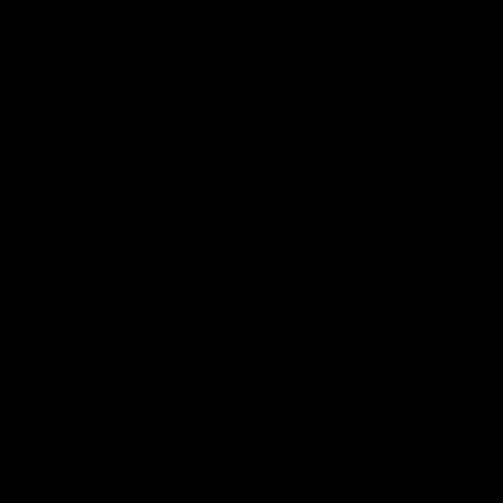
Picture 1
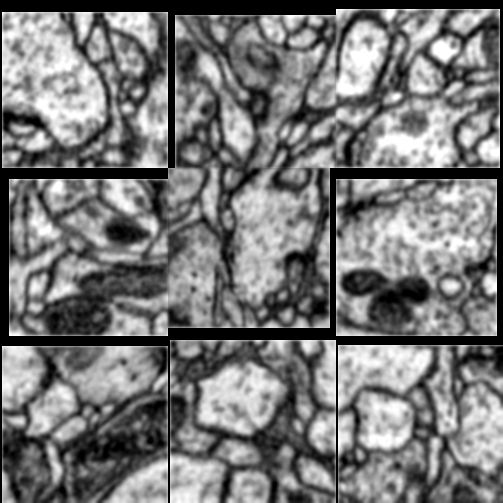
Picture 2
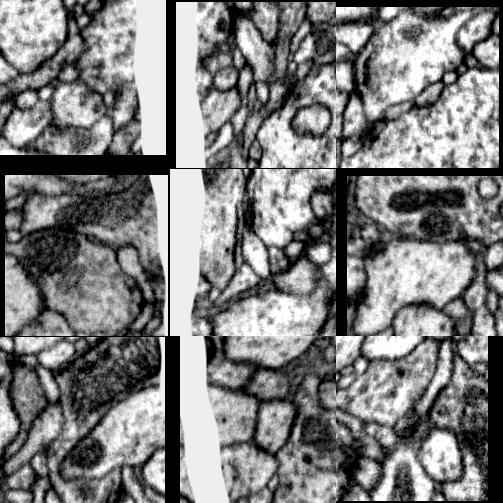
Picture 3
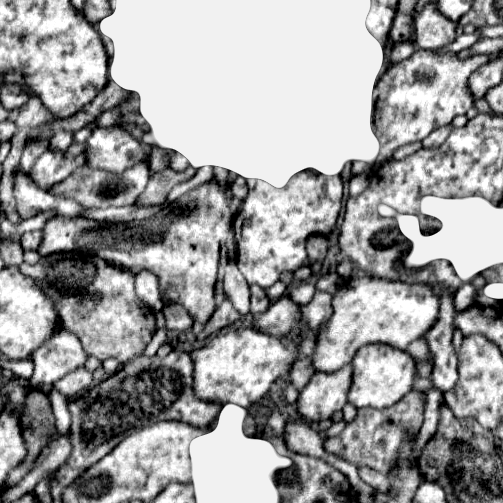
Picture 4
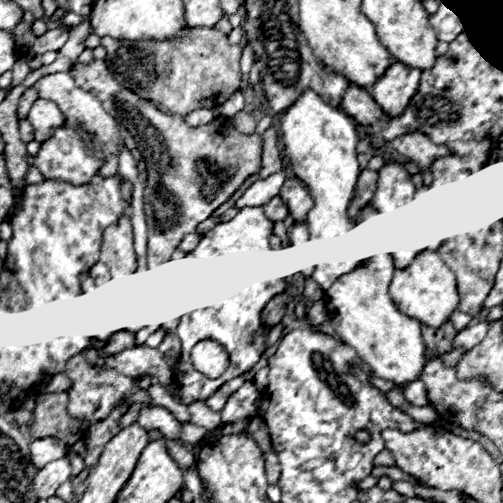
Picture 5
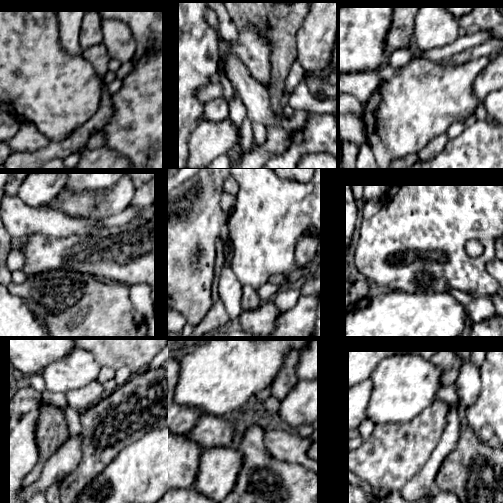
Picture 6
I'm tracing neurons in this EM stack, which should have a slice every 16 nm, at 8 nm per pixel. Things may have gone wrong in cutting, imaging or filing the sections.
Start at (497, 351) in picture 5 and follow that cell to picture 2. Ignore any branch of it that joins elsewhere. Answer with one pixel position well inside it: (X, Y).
(488, 438)

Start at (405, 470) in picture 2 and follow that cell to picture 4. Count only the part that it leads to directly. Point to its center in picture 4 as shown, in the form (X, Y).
(373, 440)

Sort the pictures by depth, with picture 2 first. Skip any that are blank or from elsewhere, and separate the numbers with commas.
2, 4, 3, 6, 5

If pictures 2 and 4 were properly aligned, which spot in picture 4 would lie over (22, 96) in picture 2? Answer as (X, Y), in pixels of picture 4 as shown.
(16, 59)

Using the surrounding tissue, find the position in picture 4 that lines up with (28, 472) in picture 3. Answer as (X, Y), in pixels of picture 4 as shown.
(31, 499)

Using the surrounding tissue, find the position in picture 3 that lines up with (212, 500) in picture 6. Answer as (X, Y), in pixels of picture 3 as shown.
(270, 452)

